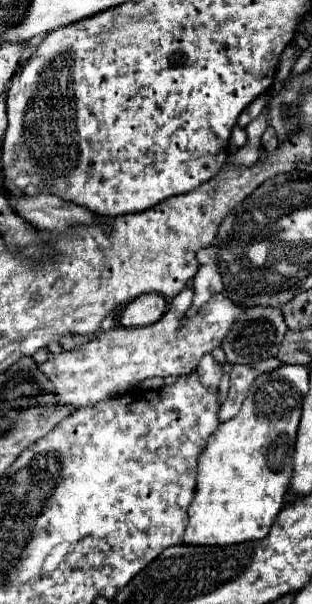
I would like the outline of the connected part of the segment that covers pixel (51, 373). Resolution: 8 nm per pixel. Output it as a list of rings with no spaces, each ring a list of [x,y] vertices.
[[[185,287],[175,299],[171,299],[165,311],[167,315],[153,325],[133,329],[113,327],[77,349],[63,351],[59,355],[49,353],[49,359],[39,365],[39,371],[55,385],[53,403],[69,405],[77,411],[81,407],[119,397],[129,385],[137,385],[149,377],[181,377],[197,369],[199,357],[221,345],[243,307],[231,305],[227,297],[217,293],[203,309],[197,311],[195,317],[179,323],[191,305],[191,295],[191,287]]]

